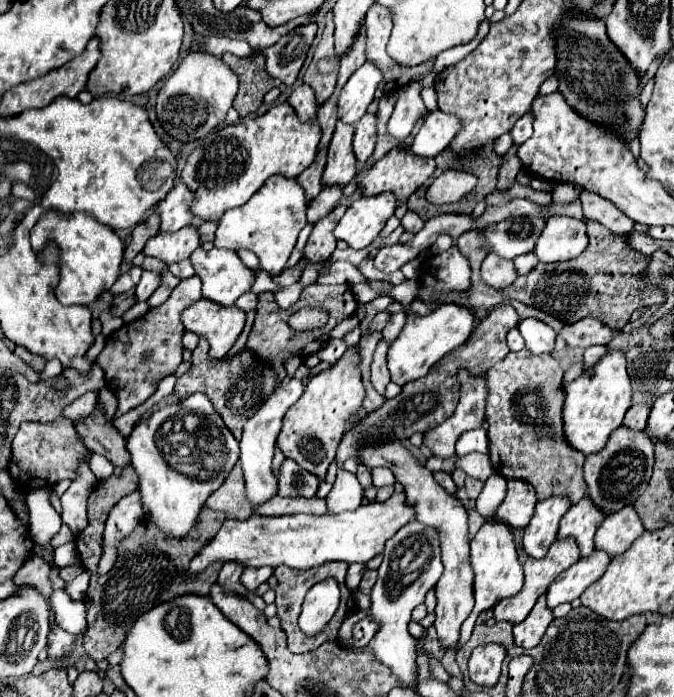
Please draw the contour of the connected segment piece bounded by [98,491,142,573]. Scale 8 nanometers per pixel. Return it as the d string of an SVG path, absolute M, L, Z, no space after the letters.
M134 491L122 497L110 511L104 531L104 555L100 559L98 573L108 573L116 561L116 545L130 535L142 519L142 501L140 491Z

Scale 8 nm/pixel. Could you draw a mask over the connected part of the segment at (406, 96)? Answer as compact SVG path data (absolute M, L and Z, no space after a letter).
M426 81L408 83L400 89L398 103L394 105L394 113L388 121L388 133L392 137L406 139L412 133L418 117L428 117L428 109L424 107L420 97L422 85L426 85Z

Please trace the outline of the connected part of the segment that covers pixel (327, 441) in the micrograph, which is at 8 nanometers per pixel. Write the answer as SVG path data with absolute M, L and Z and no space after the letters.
M350 347L336 365L310 379L304 395L288 409L284 417L284 427L278 435L276 447L284 453L286 459L294 459L302 469L314 473L318 479L326 477L326 469L334 461L338 443L348 429L348 423L362 409L364 385L358 361L358 349Z

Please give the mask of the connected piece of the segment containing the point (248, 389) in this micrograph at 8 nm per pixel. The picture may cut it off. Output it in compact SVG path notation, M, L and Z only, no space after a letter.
M200 339L198 347L192 353L192 367L188 373L184 373L178 379L174 393L178 395L180 401L186 399L190 393L198 393L198 391L208 395L208 399L214 403L216 411L224 419L226 427L232 431L232 435L236 439L240 439L244 423L254 413L254 409L258 409L262 405L262 401L276 389L276 385L278 383L276 383L274 369L264 365L262 361L258 361L254 355L242 353L242 355L234 355L230 359L212 359L208 355L206 339Z

